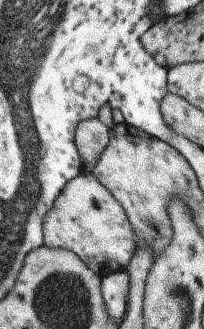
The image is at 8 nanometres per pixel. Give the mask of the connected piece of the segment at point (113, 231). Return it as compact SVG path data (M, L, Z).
M82 172L66 183L54 200L50 211L46 212L42 231L44 246L73 251L88 266L90 271L102 278L126 270L135 252L135 233L127 213L118 203L118 200L114 199L108 188L104 187L102 182L98 181L98 178L94 177L92 173Z

